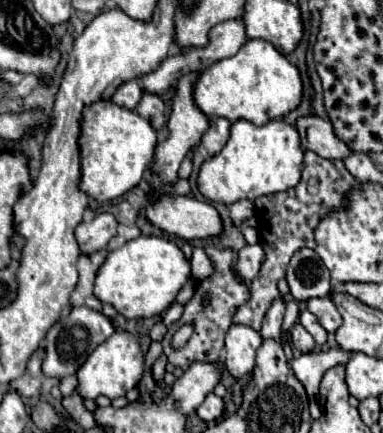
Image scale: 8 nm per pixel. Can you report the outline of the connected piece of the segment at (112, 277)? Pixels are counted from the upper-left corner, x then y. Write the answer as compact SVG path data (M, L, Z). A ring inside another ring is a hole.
M137 237L109 253L95 279L95 295L101 303L111 303L127 319L161 315L181 287L191 277L191 261L165 237Z

